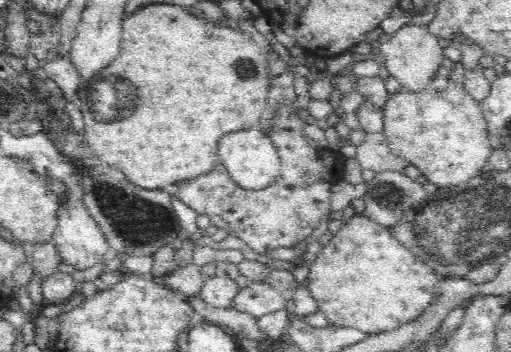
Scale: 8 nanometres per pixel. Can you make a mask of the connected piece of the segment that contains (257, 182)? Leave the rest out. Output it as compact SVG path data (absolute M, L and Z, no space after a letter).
M259 126L240 131L236 135L224 135L224 139L220 139L218 158L225 171L228 171L232 182L241 190L264 190L271 186L281 173L281 160L277 149Z

